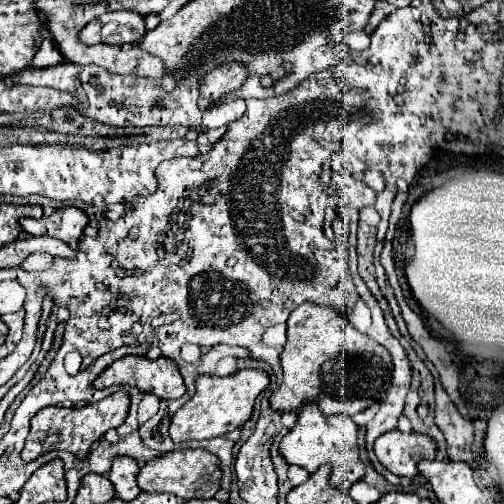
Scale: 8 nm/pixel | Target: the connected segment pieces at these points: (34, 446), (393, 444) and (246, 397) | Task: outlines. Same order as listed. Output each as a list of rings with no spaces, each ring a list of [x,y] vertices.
[[[120,389],[114,395],[110,395],[102,401],[84,405],[84,407],[40,409],[30,421],[30,433],[28,433],[26,445],[22,449],[22,459],[34,461],[40,455],[44,455],[48,451],[56,451],[56,449],[64,449],[64,451],[76,455],[78,459],[84,459],[90,453],[92,443],[96,443],[108,429],[116,429],[116,427],[120,427],[120,423],[124,423],[126,415],[128,415],[128,407],[130,407],[130,397],[124,389]]]
[[[398,429],[380,435],[374,443],[378,461],[398,477],[416,477],[418,461],[432,461],[436,455],[436,441],[422,433],[402,433]]]
[[[242,369],[228,377],[200,375],[196,379],[194,397],[184,403],[172,417],[170,437],[174,439],[174,443],[184,443],[192,439],[214,439],[240,429],[250,419],[256,397],[266,389],[268,383],[270,377],[260,369]]]

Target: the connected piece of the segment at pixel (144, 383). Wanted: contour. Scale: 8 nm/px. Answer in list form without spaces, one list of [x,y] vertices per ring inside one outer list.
[[[122,357],[114,361],[94,381],[96,389],[110,385],[132,385],[142,393],[152,393],[158,399],[180,399],[186,393],[184,379],[172,359],[146,359],[146,357]]]

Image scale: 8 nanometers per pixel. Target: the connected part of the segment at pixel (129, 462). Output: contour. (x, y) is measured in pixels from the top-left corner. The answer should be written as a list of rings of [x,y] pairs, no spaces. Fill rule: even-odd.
[[[120,455],[114,457],[110,467],[110,481],[116,489],[116,497],[132,501],[140,493],[140,487],[136,485],[136,475],[138,475],[138,463],[134,459]]]

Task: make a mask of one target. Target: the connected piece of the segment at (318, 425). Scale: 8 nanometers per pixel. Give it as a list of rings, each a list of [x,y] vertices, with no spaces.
[[[312,401],[312,403],[304,405],[302,413],[298,415],[294,429],[290,429],[282,437],[280,453],[284,455],[284,459],[288,463],[300,465],[300,467],[308,469],[310,473],[314,473],[324,463],[332,465],[330,485],[348,489],[364,477],[364,463],[360,461],[356,437],[358,437],[358,425],[352,421],[352,417],[348,417],[348,415],[324,415],[318,409],[318,405]]]

